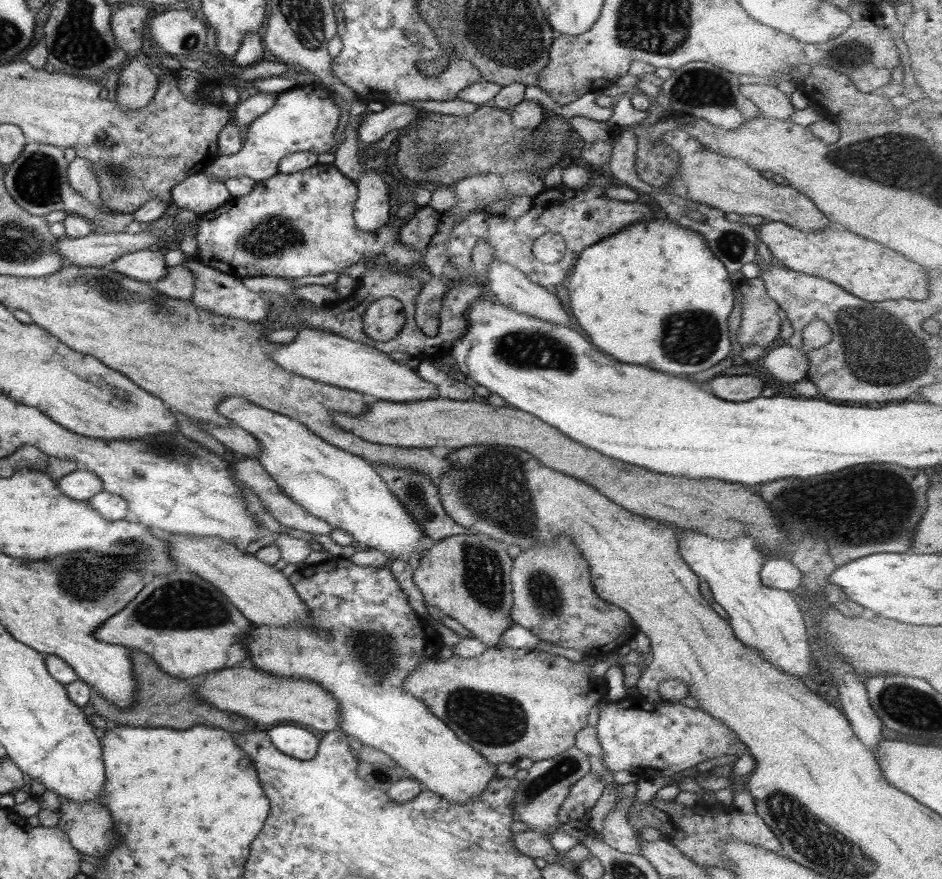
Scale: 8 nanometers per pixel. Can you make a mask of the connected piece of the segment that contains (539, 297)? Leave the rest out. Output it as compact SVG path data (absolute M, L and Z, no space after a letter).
M492 259L488 268L488 288L495 294L495 300L498 300L499 303L531 317L571 328L568 312L564 311L560 299L549 292L546 287L533 283L526 275L522 274L521 270L514 268L511 264L506 264L500 259Z

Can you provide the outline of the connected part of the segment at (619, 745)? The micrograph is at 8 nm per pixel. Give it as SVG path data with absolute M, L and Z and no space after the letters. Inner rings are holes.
M660 700L654 710L656 714L668 716L632 716L632 720L626 722L626 714L610 714L610 705L599 707L600 719L595 729L603 750L601 760L612 771L630 770L640 778L674 777L704 760L724 754L740 756L748 751L731 728L699 707L690 708L679 701Z

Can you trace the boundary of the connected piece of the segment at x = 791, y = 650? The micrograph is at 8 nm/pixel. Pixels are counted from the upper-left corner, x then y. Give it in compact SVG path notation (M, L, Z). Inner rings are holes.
M678 530L682 533L682 540L679 541L679 551L684 560L688 562L690 568L699 578L699 581L706 582L709 585L715 601L726 610L729 625L732 627L736 638L746 646L751 646L759 650L759 654L771 662L786 674L802 677L810 672L813 655L811 632L806 620L804 608L796 603L792 593L786 590L774 589L766 586L760 579L762 565L766 562L768 556L764 549L755 544L755 540L747 534L740 538L732 540L718 540L707 534L697 532L697 530Z

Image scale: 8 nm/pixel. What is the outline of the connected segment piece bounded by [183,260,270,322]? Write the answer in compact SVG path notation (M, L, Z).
M198 261L183 262L195 276L195 289L193 290L191 301L202 310L207 310L212 314L229 316L230 318L241 318L242 320L254 322L264 318L269 309L269 301L262 295L252 292L244 286L240 278L224 274L211 266L206 266Z

